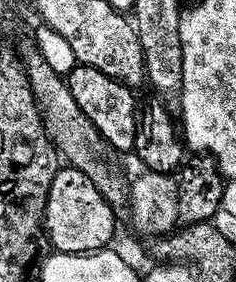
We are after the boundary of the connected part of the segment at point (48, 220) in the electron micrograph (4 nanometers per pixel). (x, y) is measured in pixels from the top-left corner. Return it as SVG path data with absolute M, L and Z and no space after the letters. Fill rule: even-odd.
M61 167L56 172L54 183L50 183L50 195L44 212L44 231L55 252L94 253L109 248L116 233L116 217L117 210L106 203L98 187L94 187L94 183L90 183L82 171Z

